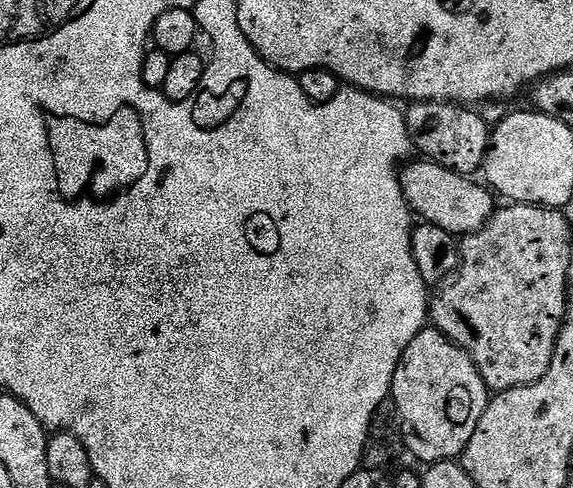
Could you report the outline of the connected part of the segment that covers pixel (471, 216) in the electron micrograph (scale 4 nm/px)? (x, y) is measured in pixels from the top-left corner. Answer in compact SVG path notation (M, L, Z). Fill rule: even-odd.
M408 161L399 176L412 215L419 217L420 214L423 217L420 219L426 225L436 226L456 236L466 236L482 230L497 209L496 195L482 181L474 182L474 177L458 174L436 162L415 161Z

